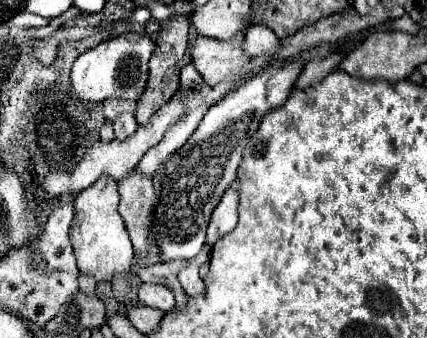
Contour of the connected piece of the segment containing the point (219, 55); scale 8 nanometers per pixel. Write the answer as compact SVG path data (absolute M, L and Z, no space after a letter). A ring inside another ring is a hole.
M197 36L191 48L191 62L207 84L215 86L217 82L237 74L245 64L249 64L251 58L241 50L241 42L243 36L233 36L231 40Z

